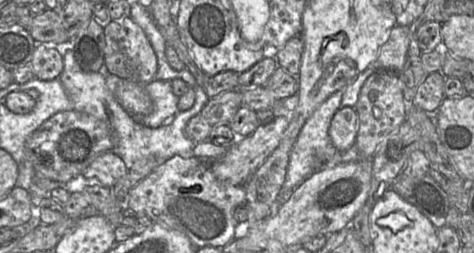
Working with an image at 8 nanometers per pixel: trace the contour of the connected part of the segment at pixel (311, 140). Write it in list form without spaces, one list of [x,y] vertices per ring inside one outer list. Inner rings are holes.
[[[338,90],[329,96],[303,125],[290,155],[285,181],[278,196],[278,207],[283,205],[291,197],[292,193],[315,171],[332,168],[341,162],[359,159],[355,144],[347,151],[341,152],[332,145],[328,135],[332,118],[340,108],[342,95],[343,90]],[[317,159],[325,162],[321,166],[318,166]]]

